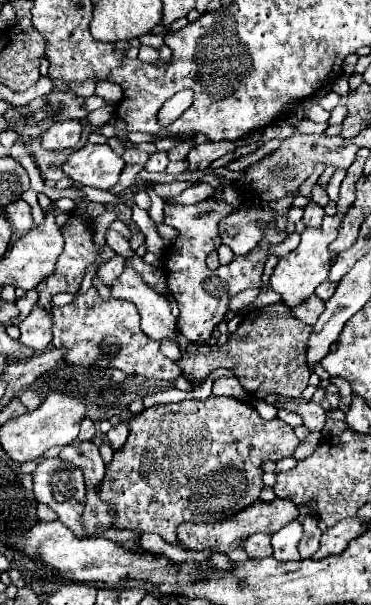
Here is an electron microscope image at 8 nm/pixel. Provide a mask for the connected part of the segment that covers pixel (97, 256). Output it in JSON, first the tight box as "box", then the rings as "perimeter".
{"box":[35,211,117,309],"perimeter":[[[75,211],[67,213],[67,217],[69,217],[69,221],[61,227],[63,237],[65,237],[65,247],[63,247],[63,253],[61,253],[59,259],[57,259],[57,267],[55,267],[53,275],[49,275],[47,279],[43,279],[43,281],[35,287],[35,291],[37,291],[37,295],[39,295],[37,305],[39,305],[39,307],[45,307],[45,309],[49,307],[51,297],[53,297],[55,293],[77,293],[77,289],[81,287],[81,281],[83,281],[83,277],[85,277],[85,271],[87,271],[87,267],[89,267],[91,263],[103,265],[103,263],[107,263],[109,259],[113,259],[113,257],[117,255],[109,245],[103,245],[103,249],[95,249],[95,231],[93,231],[93,225],[91,225],[89,219],[83,219],[83,217],[77,215]]]}

